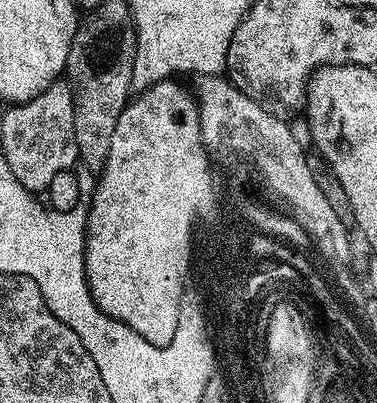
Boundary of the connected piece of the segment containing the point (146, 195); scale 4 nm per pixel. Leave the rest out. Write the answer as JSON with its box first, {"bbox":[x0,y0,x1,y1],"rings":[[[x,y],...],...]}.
{"bbox":[86,78,208,348],"rings":[[[167,78],[157,80],[148,88],[143,88],[137,93],[138,97],[131,99],[126,108],[120,114],[116,122],[116,130],[112,130],[112,146],[108,146],[108,158],[106,165],[102,167],[97,177],[98,185],[94,188],[94,197],[88,200],[88,211],[86,213],[86,283],[90,287],[90,297],[96,306],[104,314],[114,320],[119,320],[124,326],[128,326],[140,338],[144,338],[149,344],[163,348],[170,344],[174,337],[174,331],[178,325],[180,303],[178,299],[184,296],[184,285],[187,283],[187,276],[182,273],[186,268],[186,232],[190,232],[190,220],[194,212],[200,210],[200,202],[206,200],[208,194],[208,178],[206,177],[206,164],[202,164],[202,138],[200,118],[198,117],[198,105],[195,97],[182,84],[177,84],[177,79]]]}

